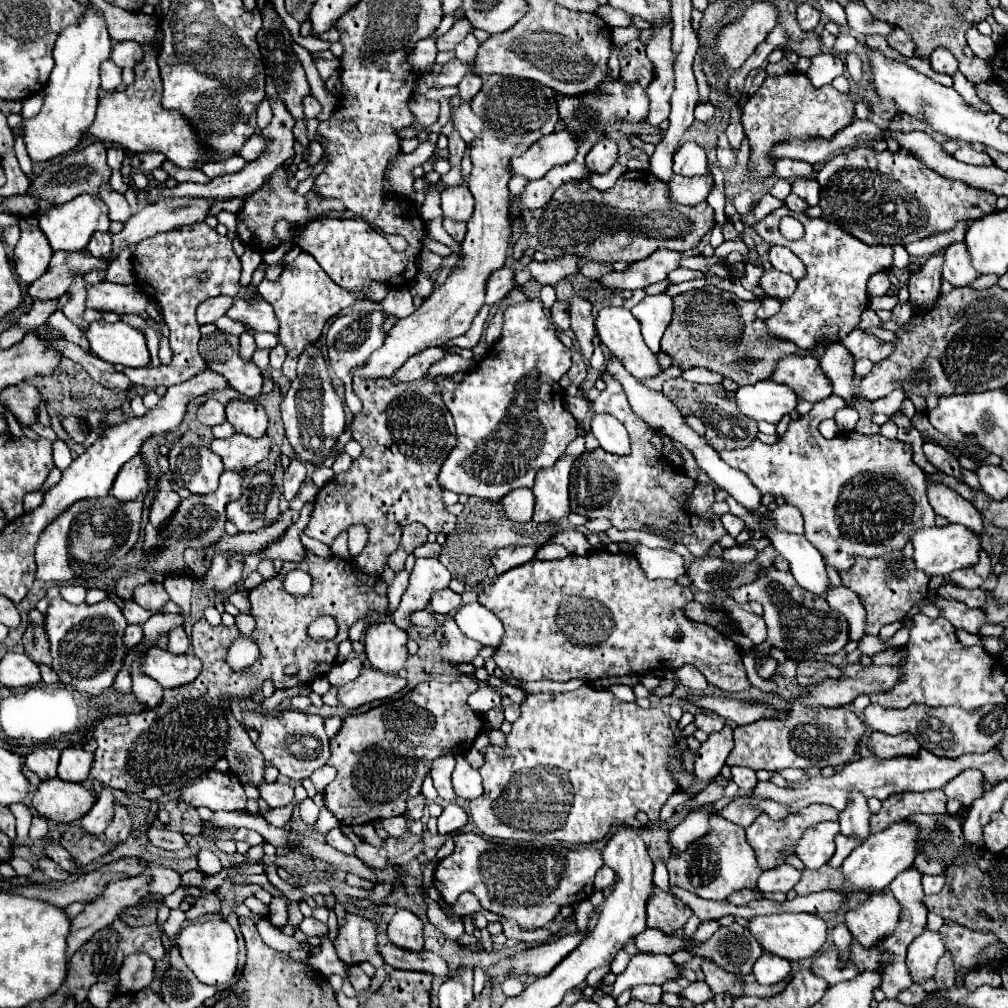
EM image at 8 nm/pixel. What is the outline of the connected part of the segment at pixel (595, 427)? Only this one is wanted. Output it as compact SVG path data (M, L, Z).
M595 414L591 422L591 432L599 440L599 446L611 454L625 456L631 452L629 448L629 436L625 426L609 414Z

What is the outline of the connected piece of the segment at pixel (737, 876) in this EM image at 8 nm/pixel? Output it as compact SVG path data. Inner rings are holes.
M711 814L709 824L711 830L703 838L691 842L685 852L669 856L669 882L705 900L725 900L733 892L755 888L761 868L755 860L753 848L745 840L745 830L739 824L725 820L721 814Z

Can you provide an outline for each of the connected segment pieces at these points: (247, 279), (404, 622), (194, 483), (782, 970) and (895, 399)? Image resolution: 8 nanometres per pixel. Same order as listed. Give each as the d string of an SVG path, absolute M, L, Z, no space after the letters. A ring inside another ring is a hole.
M247 248L245 254L240 257L240 260L241 266L243 266L243 270L241 270L240 285L248 286L251 282L253 272L255 272L255 268L259 268L259 264L263 262L263 258L261 258L261 252L259 252L259 250Z
M417 558L409 586L401 598L399 608L393 612L393 622L403 630L411 630L413 624L409 622L409 616L417 610L423 610L429 604L431 594L435 590L447 588L449 582L451 574L437 558Z
M185 432L171 446L167 458L171 466L171 480L187 488L191 494L209 494L215 492L215 488L219 486L219 476L223 474L223 462L215 452L211 452L211 448L203 446L203 440L195 432Z
M763 952L761 958L753 964L753 974L759 984L777 984L791 974L791 966L785 958Z
M897 388L897 390L893 390L887 398L875 400L875 402L871 404L871 410L873 410L875 414L877 414L877 412L883 412L883 414L887 414L887 416L893 416L893 414L899 410L903 398L905 398L905 392L903 392L901 388Z

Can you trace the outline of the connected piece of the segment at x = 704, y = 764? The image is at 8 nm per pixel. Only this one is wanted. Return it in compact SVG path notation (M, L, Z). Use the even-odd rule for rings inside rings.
M725 725L721 732L711 734L695 752L695 776L703 782L711 782L713 778L717 778L731 748L733 748L733 730Z

